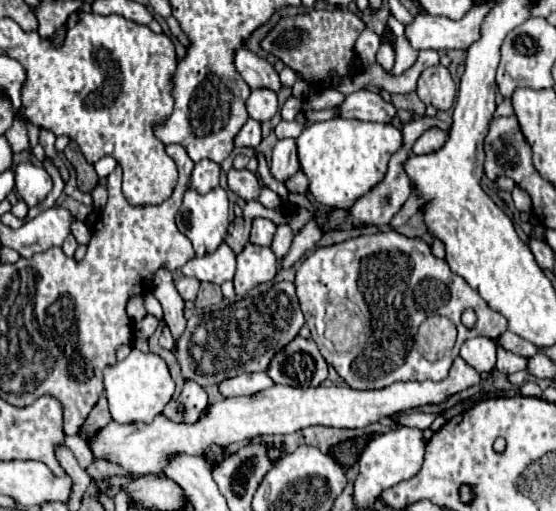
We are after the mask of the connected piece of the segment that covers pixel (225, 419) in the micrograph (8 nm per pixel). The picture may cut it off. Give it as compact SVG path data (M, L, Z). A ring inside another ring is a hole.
M461 357L453 361L449 377L443 381L407 381L393 383L379 391L357 391L351 387L285 387L273 385L265 391L259 391L251 397L233 397L219 403L209 403L209 411L197 419L197 423L173 423L165 415L149 425L145 423L109 423L97 435L97 441L91 445L97 459L107 459L121 465L129 473L161 473L165 469L165 459L169 455L197 455L205 457L211 445L227 447L233 443L247 441L257 435L287 435L295 433L309 425L327 425L327 427L367 427L377 423L381 417L393 417L399 411L419 407L425 403L443 403L447 397L479 385L479 371L473 371Z

